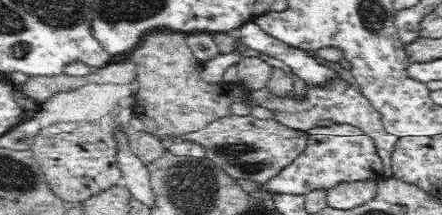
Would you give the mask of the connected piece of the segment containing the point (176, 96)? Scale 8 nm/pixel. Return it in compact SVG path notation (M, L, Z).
M158 29L142 35L142 41L138 43L130 54L130 59L135 63L137 81L140 83L133 103L135 122L141 129L162 139L162 135L174 135L174 141L178 134L187 134L206 127L211 121L229 116L230 105L236 101L248 99L248 92L257 90L267 85L271 77L273 67L259 57L242 57L236 64L238 68L238 81L234 83L208 83L203 80L201 71L204 62L200 61L190 49L186 39L187 34L174 30Z

